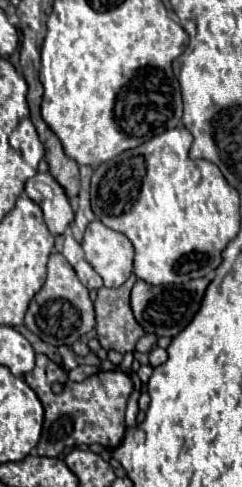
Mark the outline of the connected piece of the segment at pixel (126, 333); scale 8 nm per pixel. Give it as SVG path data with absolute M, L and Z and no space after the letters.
M131 275L117 289L101 287L97 291L95 331L103 349L115 349L119 353L135 353L135 343L145 335L143 327L135 321L129 303L129 293L135 279L137 277Z

